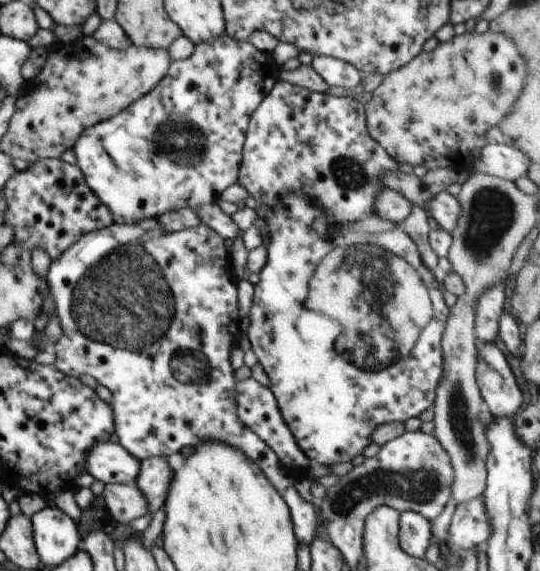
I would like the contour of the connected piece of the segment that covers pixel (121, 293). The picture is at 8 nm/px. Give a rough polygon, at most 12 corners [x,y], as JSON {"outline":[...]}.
{"outline":[[111,226],[49,268],[54,365],[113,393],[140,461],[243,451],[315,507],[235,407],[224,238]]}

